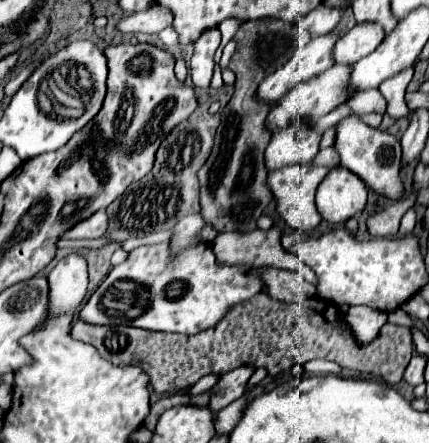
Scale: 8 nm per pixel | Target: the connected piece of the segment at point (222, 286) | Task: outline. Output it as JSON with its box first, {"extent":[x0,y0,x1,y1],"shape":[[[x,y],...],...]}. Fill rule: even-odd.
{"extent":[79,242,263,334],"shape":[[[167,242],[139,246],[99,284],[79,310],[79,320],[97,326],[121,324],[159,332],[197,334],[215,326],[233,306],[253,298],[261,288],[263,282],[255,276],[247,276],[247,268],[217,266],[211,244],[181,252],[177,258],[169,258]]]}

